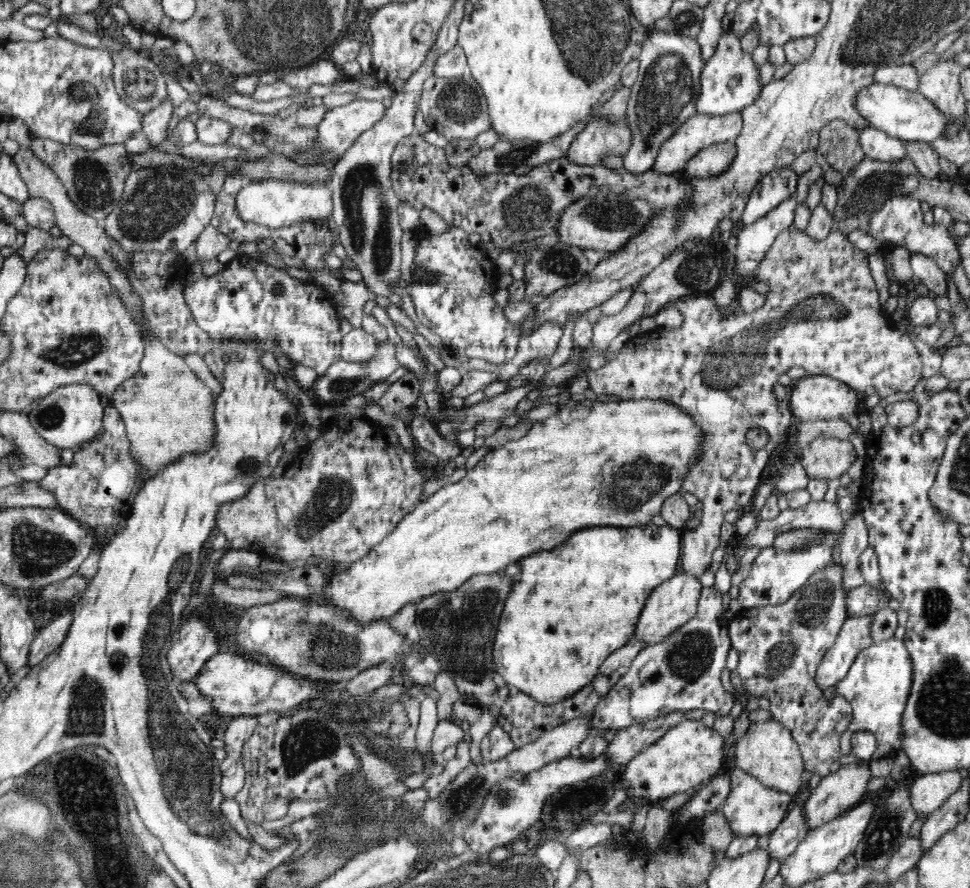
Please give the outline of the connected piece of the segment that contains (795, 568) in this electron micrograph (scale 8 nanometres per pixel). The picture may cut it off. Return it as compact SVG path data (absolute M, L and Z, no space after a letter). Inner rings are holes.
M824 531L821 543L812 543L801 549L778 551L774 547L763 548L754 559L750 572L739 584L739 602L744 610L766 605L784 604L803 584L818 570L833 564L832 546L840 543L840 536L834 536L832 531Z

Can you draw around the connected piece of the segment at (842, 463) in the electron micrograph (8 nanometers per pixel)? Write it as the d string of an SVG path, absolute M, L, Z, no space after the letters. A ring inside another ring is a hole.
M820 436L800 450L800 463L810 479L846 479L848 468L857 459L851 441Z

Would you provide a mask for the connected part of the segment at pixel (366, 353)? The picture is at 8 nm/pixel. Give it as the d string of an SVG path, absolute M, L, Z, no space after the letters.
M362 327L344 334L341 340L340 358L348 363L366 363L378 352L378 340Z

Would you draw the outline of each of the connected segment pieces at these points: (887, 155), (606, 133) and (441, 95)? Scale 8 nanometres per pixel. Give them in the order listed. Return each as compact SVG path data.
M876 127L858 128L858 141L868 159L882 162L901 162L906 156L904 143Z
M627 117L617 121L606 119L592 119L570 143L566 157L580 166L598 166L604 162L606 156L626 156L632 142L632 131Z
M469 74L457 79L432 75L424 81L419 111L422 112L430 130L443 134L448 140L454 140L454 138L472 140L481 132L491 128L486 99L482 94L479 82Z

